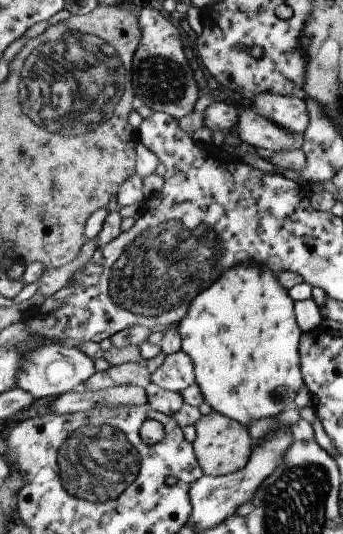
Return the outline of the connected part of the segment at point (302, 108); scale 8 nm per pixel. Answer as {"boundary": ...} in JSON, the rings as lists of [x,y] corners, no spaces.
{"boundary":[[[260,93],[254,99],[256,111],[260,115],[274,121],[276,125],[284,127],[286,131],[294,135],[304,135],[310,125],[310,112],[308,103],[304,98],[286,97],[285,95],[276,95],[276,93]]]}

